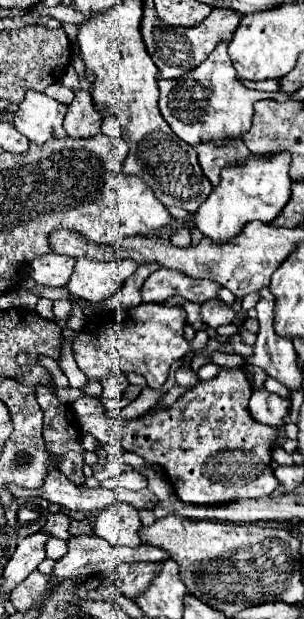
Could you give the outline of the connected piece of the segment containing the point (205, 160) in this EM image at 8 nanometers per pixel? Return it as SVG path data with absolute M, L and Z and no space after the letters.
M243 141L229 143L227 147L211 147L211 143L201 143L195 149L201 169L213 187L219 185L219 173L223 167L239 167L251 155L251 151L243 145Z

